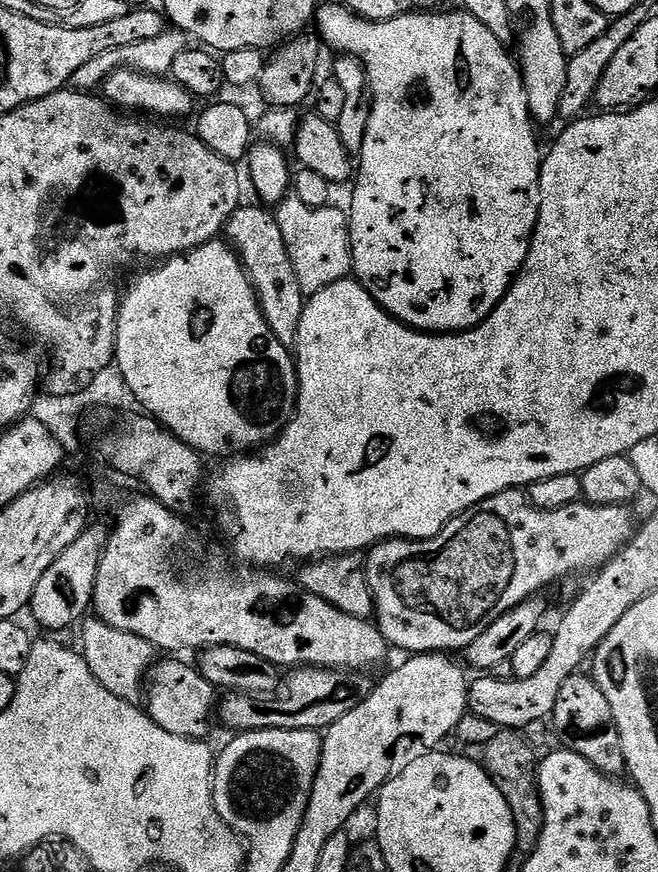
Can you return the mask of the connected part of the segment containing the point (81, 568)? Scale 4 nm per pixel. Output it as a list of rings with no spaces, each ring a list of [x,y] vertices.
[[[89,523],[84,532],[74,543],[66,546],[66,550],[42,574],[42,579],[38,581],[38,586],[34,586],[34,594],[30,605],[30,613],[45,628],[45,633],[60,634],[67,628],[74,629],[89,615],[93,607],[92,599],[96,589],[96,579],[98,570],[102,562],[104,547],[108,545],[109,525]]]

